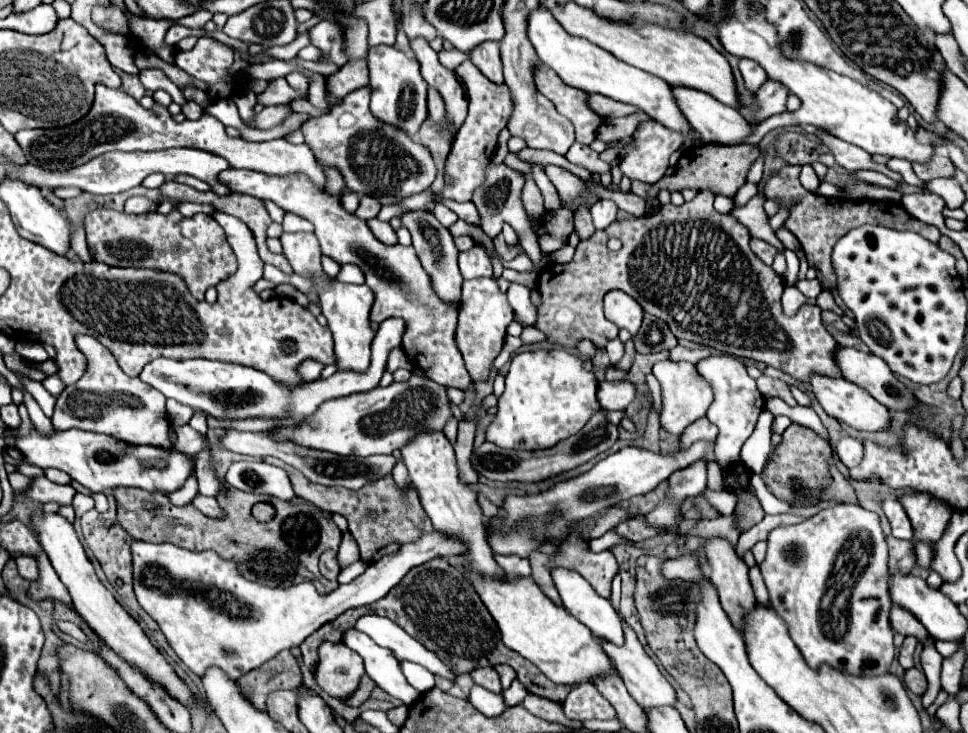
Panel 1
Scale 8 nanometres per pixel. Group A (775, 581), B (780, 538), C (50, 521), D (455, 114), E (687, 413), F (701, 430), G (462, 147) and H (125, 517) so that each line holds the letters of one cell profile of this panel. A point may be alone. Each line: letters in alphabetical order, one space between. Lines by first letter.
A B
C
D
E
F
G
H

